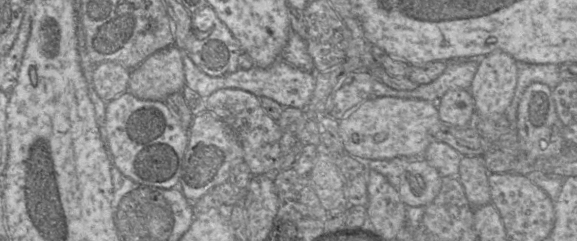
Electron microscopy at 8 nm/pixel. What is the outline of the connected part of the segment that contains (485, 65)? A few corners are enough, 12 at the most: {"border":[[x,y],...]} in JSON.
{"border":[[479,60],[470,92],[477,116],[506,113],[518,62]]}

